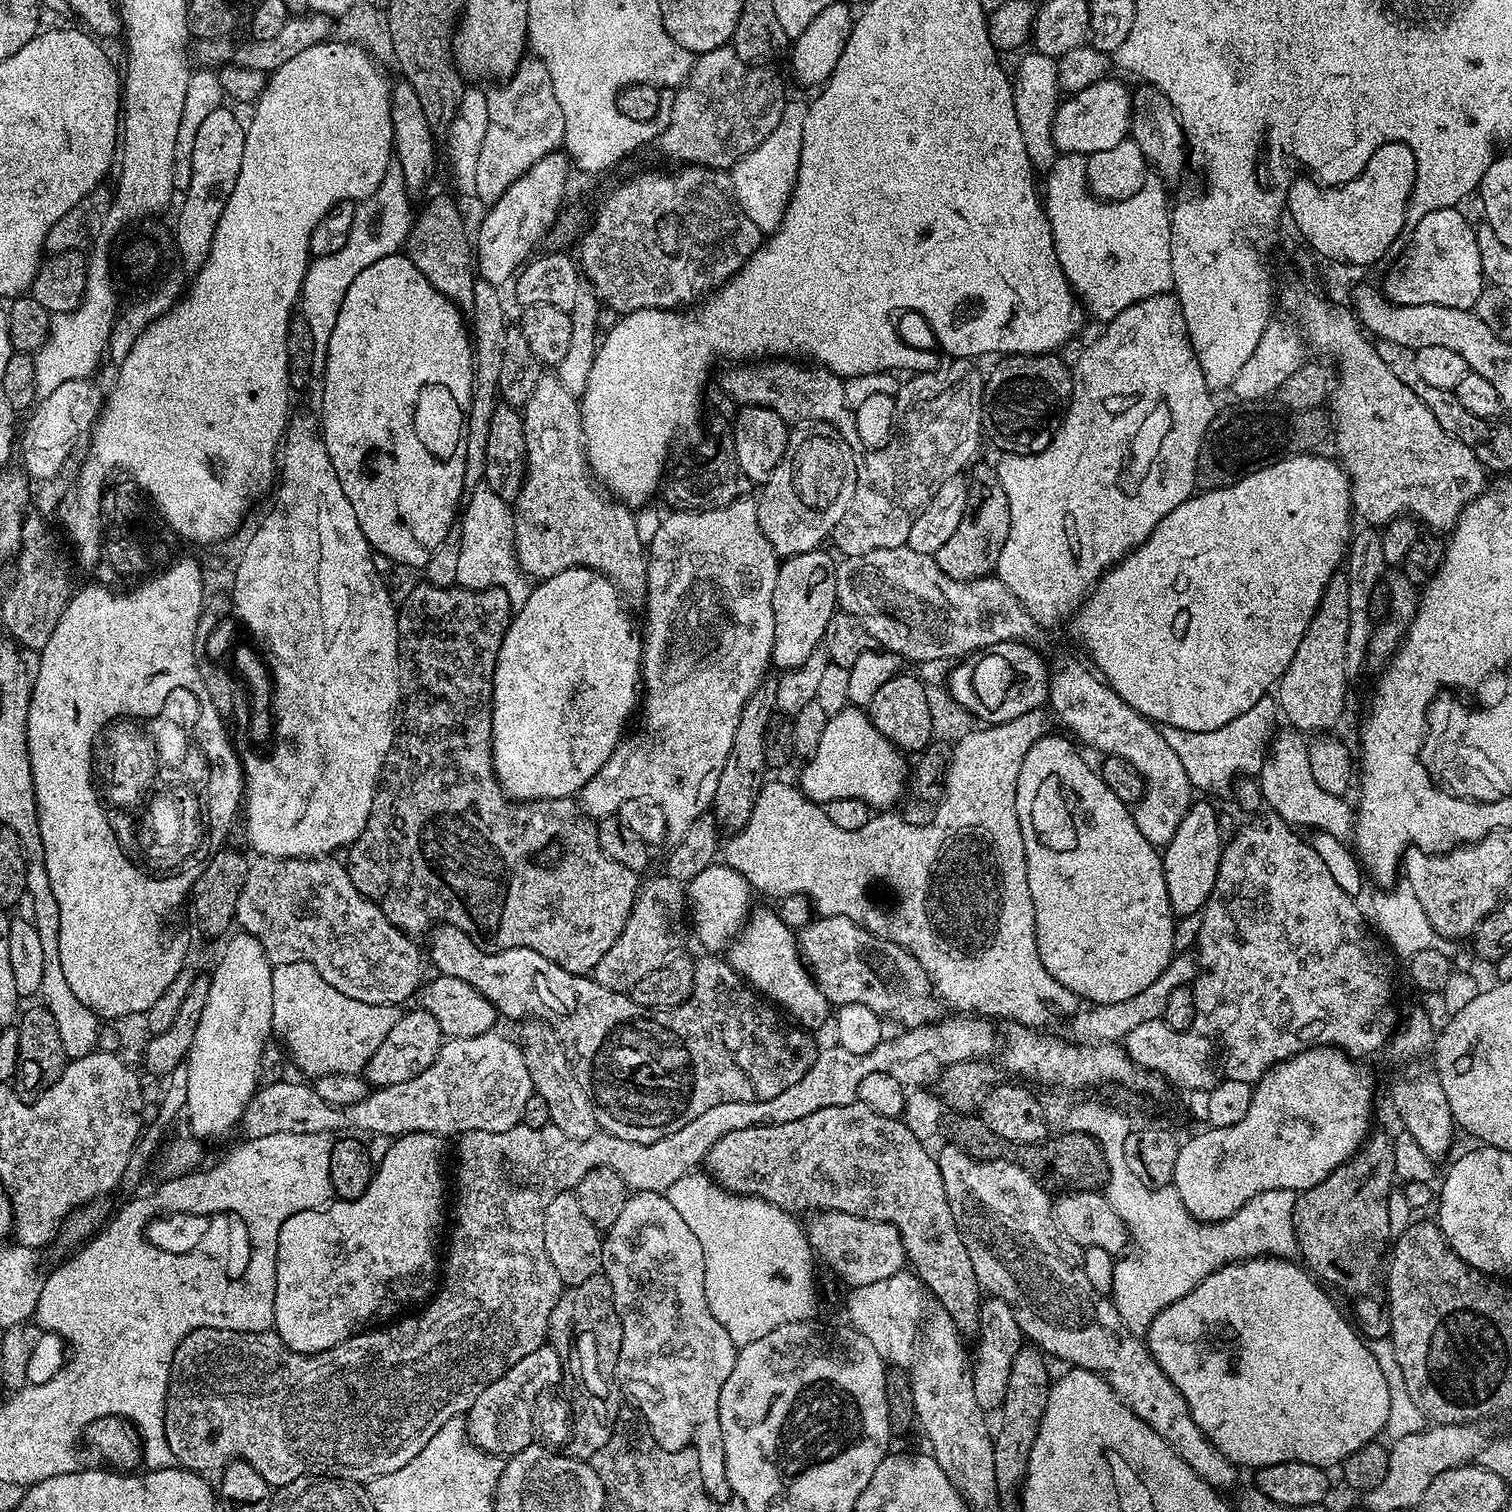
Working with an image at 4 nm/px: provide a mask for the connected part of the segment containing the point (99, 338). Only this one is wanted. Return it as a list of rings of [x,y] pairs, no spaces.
[[[95,248],[91,249],[92,260],[90,256],[86,264],[86,290],[82,302],[74,310],[57,312],[52,316],[46,342],[32,356],[37,397],[53,393],[66,382],[91,377],[92,371],[100,364],[100,355],[105,355],[118,307],[116,288],[112,285],[112,268],[108,265],[108,252],[104,248]]]

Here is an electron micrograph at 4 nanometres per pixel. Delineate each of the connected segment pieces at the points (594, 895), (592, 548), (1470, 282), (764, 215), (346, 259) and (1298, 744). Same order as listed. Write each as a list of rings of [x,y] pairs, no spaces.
[[[421,582],[412,593],[401,603],[398,608],[396,625],[400,627],[400,637],[398,638],[398,670],[406,672],[406,706],[412,708],[412,722],[410,722],[410,732],[408,732],[408,742],[406,736],[398,738],[402,742],[402,754],[388,754],[384,759],[384,770],[376,786],[376,796],[372,799],[372,809],[368,815],[366,826],[362,830],[362,834],[347,849],[346,867],[350,874],[350,882],[354,882],[356,889],[368,900],[374,900],[377,906],[382,910],[382,914],[386,914],[386,918],[390,918],[390,922],[394,922],[394,926],[398,926],[407,935],[416,938],[419,932],[427,933],[429,929],[437,923],[437,921],[447,921],[449,924],[458,926],[458,930],[462,930],[474,943],[480,945],[481,948],[487,948],[489,952],[505,952],[511,948],[525,948],[526,950],[538,950],[538,954],[542,954],[542,958],[550,958],[550,962],[554,962],[558,966],[562,966],[562,970],[566,970],[575,976],[583,976],[591,973],[597,966],[598,962],[602,962],[602,954],[606,954],[606,950],[610,950],[610,946],[614,946],[614,942],[618,942],[618,938],[622,934],[622,930],[626,926],[626,922],[630,918],[632,906],[636,902],[638,893],[638,873],[634,870],[626,870],[626,866],[618,866],[618,862],[614,862],[610,858],[606,858],[606,854],[602,854],[602,846],[598,846],[598,830],[596,829],[597,821],[584,814],[581,806],[575,799],[563,796],[562,798],[554,798],[553,800],[534,800],[531,802],[513,802],[500,788],[500,783],[496,777],[494,770],[494,762],[492,761],[492,691],[494,690],[494,670],[496,669],[496,659],[498,658],[498,650],[502,646],[502,638],[508,629],[508,623],[512,621],[514,609],[510,598],[506,598],[506,590],[501,588],[483,588],[480,592],[471,590],[461,590],[459,587],[440,588],[437,584],[429,584]]]
[[[554,374],[541,375],[530,402],[522,409],[524,437],[528,458],[524,469],[524,484],[514,501],[514,538],[516,560],[524,575],[533,581],[548,580],[554,574],[562,574],[567,568],[592,568],[611,580],[617,592],[629,605],[645,599],[648,594],[648,558],[646,545],[638,540],[635,515],[627,505],[606,494],[588,466],[584,452],[584,431],[580,421],[580,405],[577,397],[563,388]]]
[[[1459,207],[1430,210],[1426,218],[1422,218],[1411,229],[1412,237],[1404,248],[1404,253],[1396,260],[1396,265],[1388,272],[1388,281],[1382,284],[1382,291],[1393,304],[1402,306],[1422,306],[1437,304],[1451,308],[1475,309],[1478,298],[1486,287],[1482,257],[1478,255],[1478,238],[1473,221],[1468,221],[1460,213]]]
[[[789,99],[782,120],[774,132],[756,149],[750,150],[732,165],[732,195],[740,204],[741,210],[758,226],[761,234],[775,232],[782,222],[788,200],[796,185],[796,175],[802,154],[802,126],[806,122],[808,104],[805,101]]]
[[[399,167],[389,168],[378,190],[374,190],[367,200],[356,204],[354,226],[350,226],[346,246],[342,246],[338,254],[318,256],[309,263],[300,287],[298,312],[310,325],[317,357],[322,358],[328,353],[330,334],[334,334],[334,322],[338,322],[338,310],[342,310],[342,298],[346,298],[346,290],[350,290],[354,278],[358,278],[366,266],[374,266],[374,262],[382,258],[395,256],[405,247],[410,227],[408,195],[410,189]]]
[[[1293,728],[1285,729],[1281,729],[1273,739],[1270,755],[1256,776],[1263,805],[1293,827],[1312,826],[1311,829],[1349,841],[1355,824],[1353,805],[1348,804],[1345,797],[1330,794],[1317,785],[1310,771],[1309,743],[1305,735]]]

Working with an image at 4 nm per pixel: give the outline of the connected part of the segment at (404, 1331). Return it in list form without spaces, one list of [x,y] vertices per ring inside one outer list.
[[[956,1014],[953,1020],[942,1021],[943,1019],[940,1018],[935,1022],[925,1022],[918,1028],[909,1028],[891,1038],[881,1040],[878,1046],[874,1046],[874,1050],[870,1050],[870,1054],[862,1054],[861,1056],[850,1054],[850,1050],[839,1046],[821,1047],[816,1053],[816,1060],[810,1066],[810,1070],[806,1070],[806,1074],[802,1074],[802,1078],[798,1078],[798,1082],[794,1082],[794,1086],[790,1086],[790,1090],[782,1090],[782,1094],[777,1094],[775,1098],[766,1098],[766,1102],[721,1102],[718,1106],[710,1106],[710,1110],[706,1110],[706,1114],[694,1118],[694,1122],[682,1126],[682,1130],[670,1134],[658,1142],[639,1144],[638,1142],[630,1142],[626,1138],[611,1136],[610,1133],[603,1130],[597,1131],[596,1135],[585,1140],[575,1140],[566,1134],[562,1134],[562,1130],[557,1128],[551,1126],[531,1128],[523,1122],[510,1130],[502,1130],[501,1132],[474,1130],[473,1132],[463,1133],[458,1140],[460,1145],[456,1148],[456,1221],[452,1224],[452,1241],[448,1244],[448,1261],[445,1264],[443,1261],[442,1283],[435,1289],[434,1295],[427,1301],[426,1306],[419,1309],[419,1312],[421,1311],[420,1317],[405,1315],[400,1318],[405,1318],[405,1320],[397,1319],[395,1322],[385,1323],[388,1325],[381,1332],[361,1330],[355,1336],[351,1336],[349,1340],[344,1340],[330,1350],[310,1353],[291,1352],[282,1342],[282,1338],[272,1330],[267,1332],[239,1332],[229,1328],[199,1328],[194,1330],[178,1346],[178,1350],[172,1359],[172,1373],[168,1379],[168,1397],[164,1403],[164,1425],[166,1426],[166,1440],[170,1442],[170,1452],[174,1454],[179,1467],[201,1474],[208,1474],[211,1468],[216,1468],[215,1470],[223,1469],[229,1460],[243,1458],[247,1460],[250,1466],[254,1466],[254,1470],[258,1470],[258,1474],[262,1474],[262,1478],[266,1478],[266,1482],[276,1490],[284,1488],[298,1478],[313,1474],[323,1474],[325,1477],[341,1480],[367,1482],[378,1478],[382,1474],[394,1474],[394,1470],[402,1470],[402,1466],[406,1466],[406,1462],[410,1462],[410,1458],[418,1455],[422,1446],[426,1446],[426,1442],[430,1442],[430,1438],[434,1438],[434,1434],[438,1434],[438,1430],[442,1426],[446,1426],[446,1422],[467,1414],[470,1406],[474,1406],[478,1394],[482,1394],[482,1390],[486,1390],[486,1386],[490,1386],[490,1382],[494,1382],[499,1376],[506,1374],[506,1370],[510,1370],[510,1366],[522,1362],[522,1358],[526,1358],[526,1354],[534,1354],[534,1350],[538,1350],[548,1340],[550,1314],[558,1302],[562,1285],[558,1270],[554,1270],[554,1262],[550,1262],[550,1258],[546,1254],[544,1215],[546,1214],[546,1206],[550,1206],[550,1202],[554,1202],[554,1198],[558,1198],[558,1194],[575,1189],[577,1182],[586,1178],[586,1174],[590,1174],[590,1170],[606,1167],[617,1172],[628,1183],[629,1189],[667,1193],[668,1188],[674,1186],[674,1182],[678,1182],[678,1178],[682,1178],[690,1171],[699,1169],[707,1161],[710,1146],[714,1146],[714,1142],[718,1142],[718,1138],[726,1138],[726,1134],[730,1134],[732,1130],[756,1128],[759,1124],[798,1122],[798,1118],[806,1118],[806,1114],[815,1114],[826,1106],[855,1104],[857,1103],[858,1082],[862,1082],[862,1078],[866,1078],[866,1074],[874,1074],[875,1072],[890,1074],[890,1078],[894,1078],[901,1086],[907,1086],[912,1090],[931,1085],[939,1077],[943,1068],[956,1062],[983,1060],[990,1055],[988,1053],[991,1052],[995,1042],[997,1045],[998,1040],[997,1037],[995,1040],[991,1026],[982,1021],[985,1019],[968,1019],[972,1018]]]

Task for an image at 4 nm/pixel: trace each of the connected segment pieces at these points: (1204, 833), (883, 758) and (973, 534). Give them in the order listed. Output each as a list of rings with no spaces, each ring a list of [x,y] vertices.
[[[1193,803],[1182,818],[1178,830],[1174,830],[1174,838],[1170,838],[1170,842],[1163,845],[1162,859],[1168,901],[1177,917],[1199,913],[1214,890],[1222,851],[1222,839],[1219,836],[1221,825],[1210,805]]]
[[[849,706],[828,718],[818,750],[807,757],[808,765],[800,772],[798,787],[821,806],[834,802],[834,798],[854,798],[872,810],[892,810],[903,801],[910,775],[909,761],[904,760],[905,753],[872,725],[865,709]]]
[[[991,463],[979,464],[971,469],[973,472],[962,522],[958,522],[958,530],[950,534],[942,550],[935,555],[942,574],[950,580],[970,581],[993,575],[1002,546],[1006,546],[1006,538],[1010,534],[1010,502],[1006,498],[1006,490],[1002,490],[1002,482]]]

